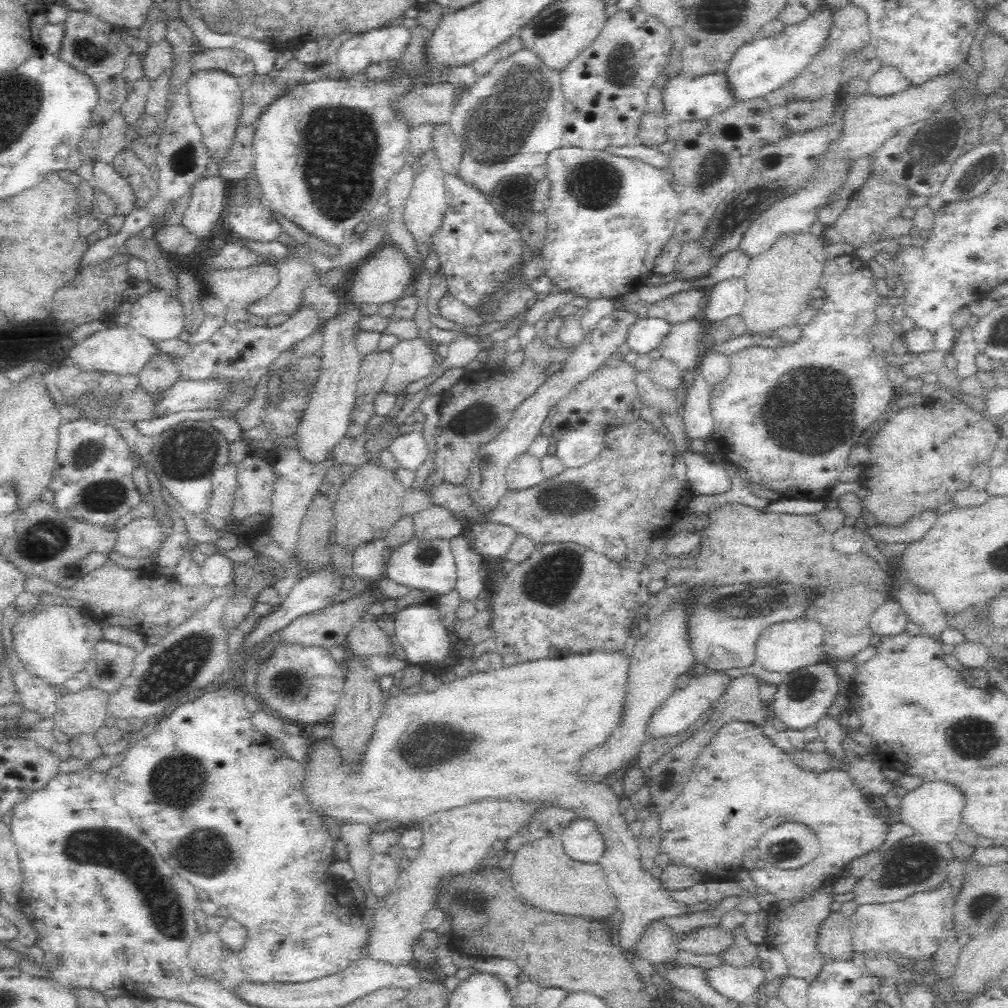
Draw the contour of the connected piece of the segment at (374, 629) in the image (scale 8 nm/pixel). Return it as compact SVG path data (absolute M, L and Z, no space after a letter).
M368 612L354 624L346 640L349 648L362 656L388 657L393 651L390 638L375 625L374 617Z

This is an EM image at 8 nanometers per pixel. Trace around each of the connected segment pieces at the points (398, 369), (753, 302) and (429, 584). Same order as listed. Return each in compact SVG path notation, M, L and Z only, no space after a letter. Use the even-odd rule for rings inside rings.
M420 338L401 340L391 350L393 361L383 384L383 391L386 393L395 395L410 382L426 378L436 369L434 357Z
M802 232L798 236L780 238L768 250L752 258L745 273L747 284L746 306L742 306L739 316L744 318L746 330L754 336L776 338L774 332L794 326L798 316L808 306L812 290L818 288L820 278L828 264L824 253L826 241L822 236Z
M414 537L391 554L385 576L411 589L426 590L430 595L442 597L452 592L458 582L458 567L452 552L451 541L424 540Z

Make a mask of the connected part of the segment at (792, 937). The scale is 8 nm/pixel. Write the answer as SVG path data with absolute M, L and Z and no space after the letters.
M736 720L720 726L716 736L712 736L708 746L702 748L692 762L688 776L692 780L686 782L684 792L674 796L666 806L657 808L656 805L652 810L657 816L658 836L661 836L658 847L659 852L669 855L672 865L691 866L702 874L710 872L720 876L729 870L743 869L742 856L755 853L757 842L766 830L779 826L780 822L788 822L784 816L812 828L822 844L820 856L806 866L792 869L792 872L772 872L772 882L762 886L762 892L774 894L777 910L772 914L772 934L765 936L766 943L782 952L788 975L802 978L810 984L825 966L817 942L822 923L832 913L830 904L835 902L832 885L845 874L853 859L878 849L886 840L889 829L875 816L876 810L870 807L869 798L856 788L847 771L832 768L814 773L804 770L791 760L789 754L775 746L763 729L754 722Z

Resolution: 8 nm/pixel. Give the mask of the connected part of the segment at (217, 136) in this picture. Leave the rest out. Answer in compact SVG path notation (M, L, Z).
M221 70L195 72L187 80L194 120L200 129L200 141L208 161L221 164L229 159L242 116L242 90L235 76Z

